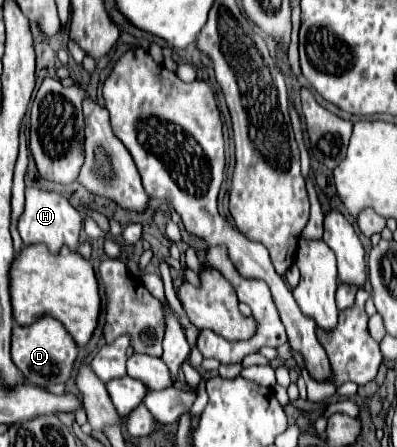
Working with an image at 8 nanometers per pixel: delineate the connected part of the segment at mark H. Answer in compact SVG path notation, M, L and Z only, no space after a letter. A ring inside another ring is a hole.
M27 187L25 189L25 211L19 219L19 235L25 245L33 243L43 243L49 247L49 251L59 253L61 247L77 249L79 245L79 233L81 233L83 221L77 209L67 201L67 197L53 193L53 191L43 191L39 187Z

